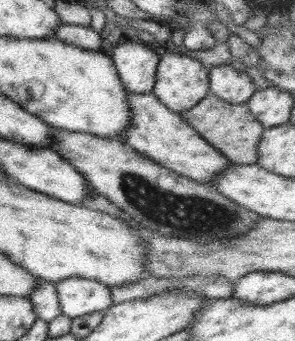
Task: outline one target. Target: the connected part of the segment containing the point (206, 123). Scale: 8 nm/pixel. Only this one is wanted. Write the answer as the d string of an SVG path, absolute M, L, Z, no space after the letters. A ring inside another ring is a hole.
M215 95L203 97L195 107L182 111L181 118L197 131L198 135L205 138L215 149L219 150L233 164L257 164L259 159L259 139L265 128L255 115L249 111L247 103L229 103Z

